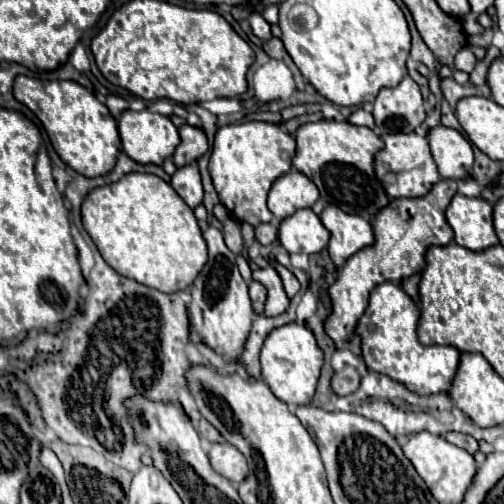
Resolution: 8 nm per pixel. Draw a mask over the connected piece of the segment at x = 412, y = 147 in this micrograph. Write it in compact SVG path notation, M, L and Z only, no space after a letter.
M419 134L385 136L385 148L375 156L375 174L385 186L389 198L421 198L425 192L429 192L429 188L433 188L433 184L437 184L437 180L441 180L429 150L429 142Z

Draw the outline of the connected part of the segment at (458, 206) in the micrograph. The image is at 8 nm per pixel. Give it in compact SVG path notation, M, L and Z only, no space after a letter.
M453 196L447 212L447 222L455 232L455 242L473 252L483 252L499 244L493 228L493 206L483 198Z

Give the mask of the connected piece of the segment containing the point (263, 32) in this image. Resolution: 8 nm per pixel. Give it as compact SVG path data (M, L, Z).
M251 14L251 16L249 16L249 24L251 24L253 34L255 34L259 40L269 40L269 38L271 38L271 26L267 24L267 20L265 20L261 14Z

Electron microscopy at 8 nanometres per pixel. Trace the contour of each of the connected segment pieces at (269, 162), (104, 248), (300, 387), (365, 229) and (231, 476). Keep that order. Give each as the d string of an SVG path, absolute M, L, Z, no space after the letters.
M243 122L221 126L215 134L213 152L209 160L209 172L219 200L239 222L253 226L271 222L273 214L267 208L267 194L271 184L291 170L291 158L295 156L295 138L269 122Z
M131 172L119 182L95 188L81 204L81 218L105 262L121 276L173 294L189 288L205 266L205 238L193 210L155 174Z
M285 324L273 330L261 350L261 374L271 392L289 406L311 404L317 380L323 368L323 350L319 348L313 332L301 324Z
M327 206L321 214L321 222L331 232L327 250L337 268L341 268L349 256L357 254L361 248L373 246L375 242L373 228L365 218L345 214L337 206Z
M213 444L209 450L211 466L231 482L241 482L249 476L249 466L245 456L231 444Z

